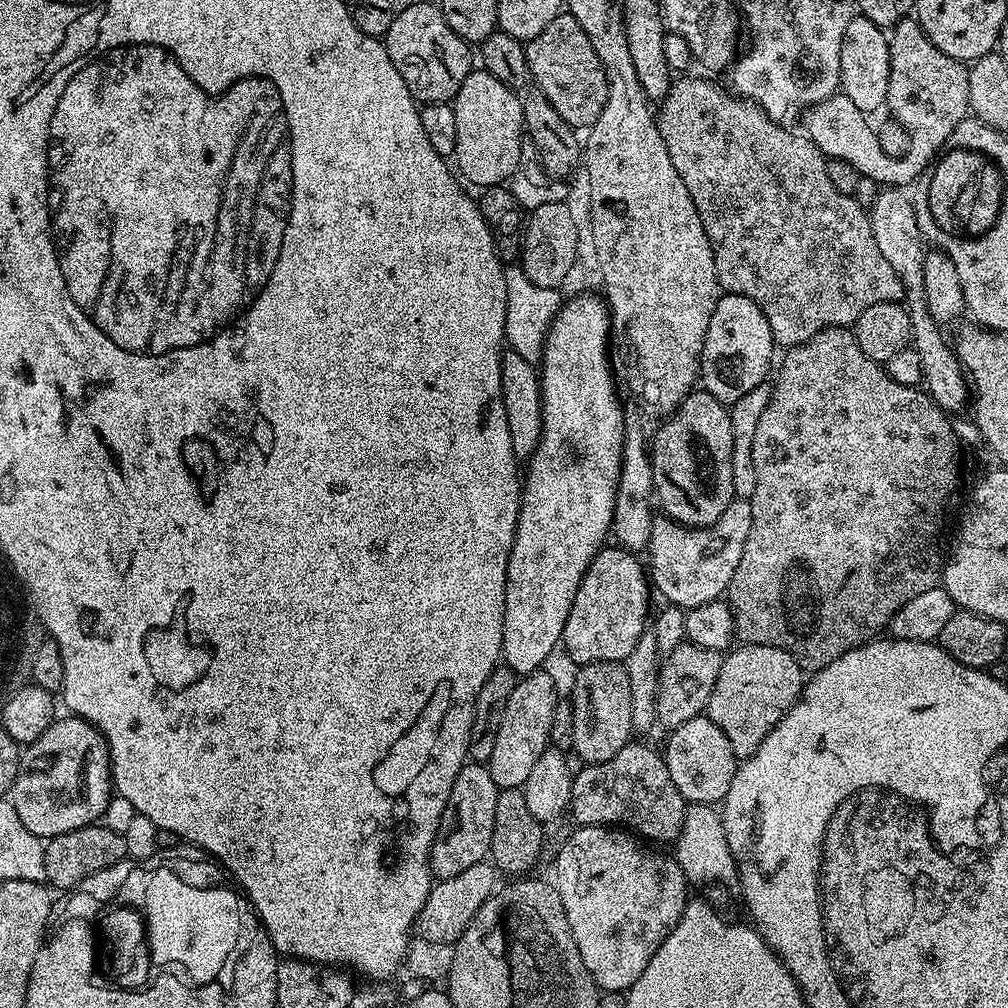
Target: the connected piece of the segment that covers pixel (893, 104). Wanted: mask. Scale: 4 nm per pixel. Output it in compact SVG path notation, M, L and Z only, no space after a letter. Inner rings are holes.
M905 18L899 20L898 23L891 29L890 39L888 42L890 46L890 86L888 87L888 103L886 105L887 111L889 112L891 119L898 121L904 129L910 134L910 150L904 155L903 163L916 164L915 171L917 173L925 172L925 170L931 165L932 161L940 155L940 148L946 142L948 135L960 125L962 118L969 115L970 109L968 106L968 99L970 98L970 82L968 81L968 68L966 67L965 61L955 60L950 58L946 54L942 54L942 50L938 50L938 46L934 46L930 42L928 35L922 30L920 21L915 18Z

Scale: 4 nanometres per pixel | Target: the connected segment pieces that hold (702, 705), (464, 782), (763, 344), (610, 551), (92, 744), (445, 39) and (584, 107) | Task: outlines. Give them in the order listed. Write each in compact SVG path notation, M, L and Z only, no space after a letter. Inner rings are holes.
M683 642L672 653L663 657L660 665L660 689L656 699L656 719L659 727L671 730L701 715L710 702L710 690L718 682L718 670L722 670L724 656L719 652L697 644Z
M466 762L459 771L441 820L441 840L433 844L429 861L438 880L452 878L472 864L485 861L492 847L498 792L487 765Z
M721 295L706 330L699 379L706 391L719 400L731 402L742 398L742 394L750 394L754 386L769 379L772 348L774 349L774 341L770 322L766 322L762 310L758 310L758 306L754 306L754 302L750 302L750 298L745 296Z
M605 546L601 548L594 562L574 594L574 606L570 606L570 618L566 618L562 637L562 652L573 660L576 666L594 662L625 661L630 650L638 646L638 638L650 624L648 616L648 590L650 576L639 564L637 557L627 548Z
M68 714L65 717L65 720L53 719L51 726L34 743L23 749L20 769L10 793L14 810L18 810L18 818L22 818L22 826L41 838L61 836L70 830L97 823L108 808L108 799L114 796L108 744L100 729L81 720L79 716Z
M435 3L401 7L382 43L390 54L390 62L394 62L398 74L402 74L402 82L406 82L410 94L417 102L424 104L443 104L455 100L462 82L474 68L474 56L468 53L468 41L450 30Z
M561 14L538 34L538 38L527 41L528 49L528 71L535 87L540 88L542 94L549 99L550 105L562 116L562 118L575 130L587 130L602 114L602 106L606 106L608 101L608 73L605 72L602 62L598 62L598 54L594 46L586 38L582 26L574 17L567 14Z

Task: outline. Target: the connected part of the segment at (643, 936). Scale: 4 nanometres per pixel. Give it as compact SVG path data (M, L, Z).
M585 824L573 827L568 841L556 856L554 883L574 934L574 946L586 962L586 970L594 978L597 989L604 992L624 992L650 966L650 958L662 946L670 930L678 922L684 905L690 899L690 885L675 859L663 854L660 858L644 851L644 844L616 826Z

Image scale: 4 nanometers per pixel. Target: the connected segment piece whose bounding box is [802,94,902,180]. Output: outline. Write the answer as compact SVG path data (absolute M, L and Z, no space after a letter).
M837 94L823 100L821 104L815 104L804 113L802 132L814 142L814 146L818 146L818 150L825 158L850 162L850 166L854 166L854 170L858 170L861 177L876 180L878 176L876 172L898 171L902 168L901 161L891 160L882 151L882 146L878 146L876 128L864 120L867 120L865 113L860 112L858 106L850 102L850 98Z

